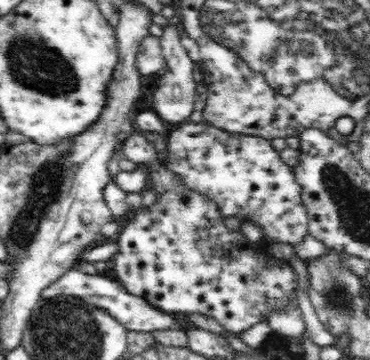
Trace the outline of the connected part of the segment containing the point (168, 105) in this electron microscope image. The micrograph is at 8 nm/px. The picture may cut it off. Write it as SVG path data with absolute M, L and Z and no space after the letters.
M171 24L164 29L161 36L161 46L163 56L166 60L166 67L160 73L160 80L155 94L153 94L153 111L161 120L171 124L188 123L188 116L191 116L195 105L196 82L193 79L193 70L195 70L195 61L189 58L184 46L181 45L183 37L182 29L179 24Z

